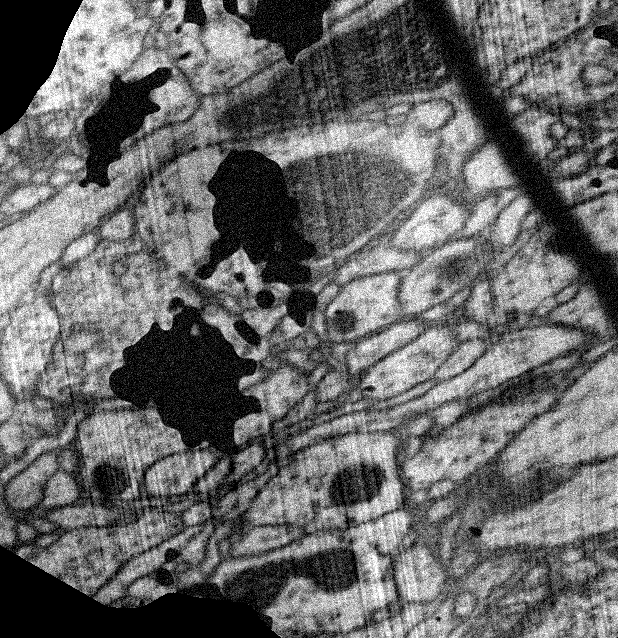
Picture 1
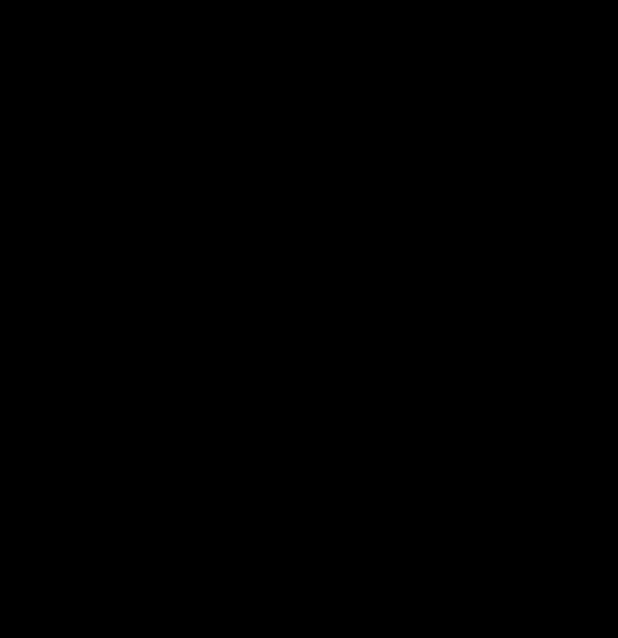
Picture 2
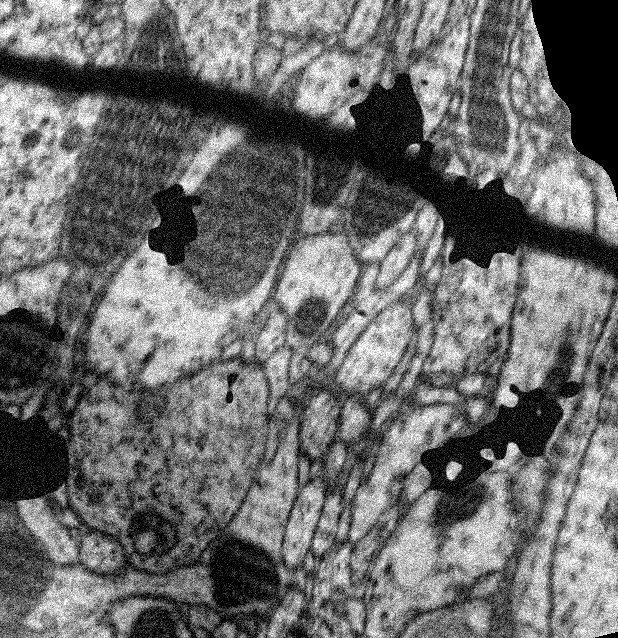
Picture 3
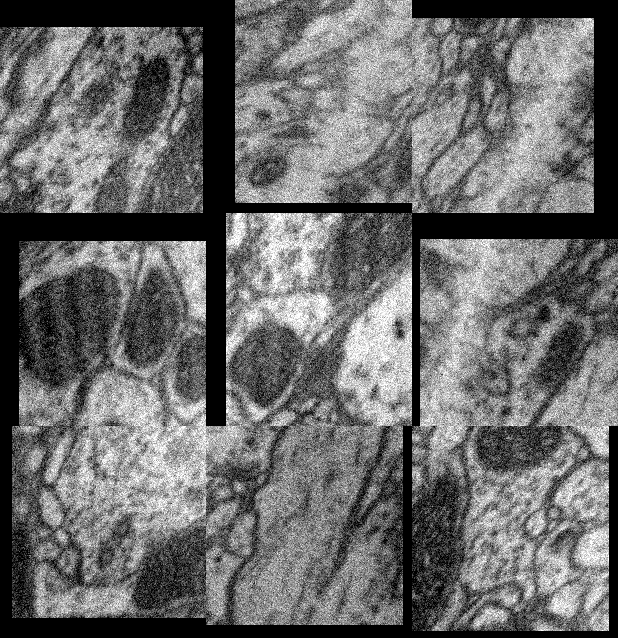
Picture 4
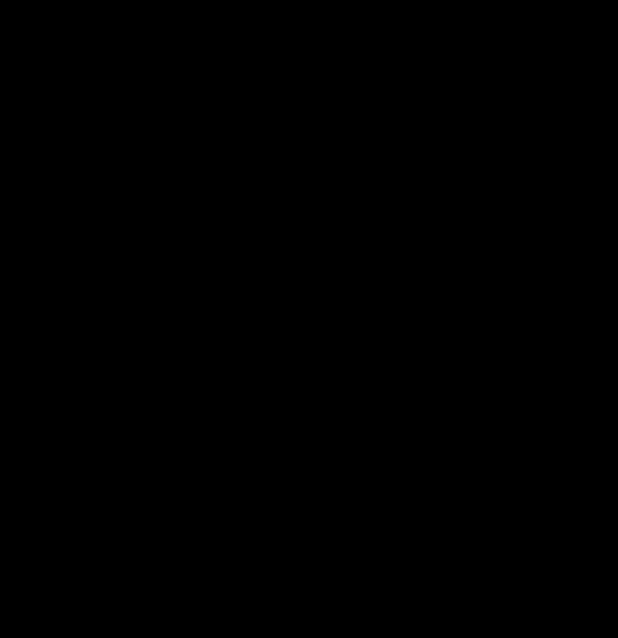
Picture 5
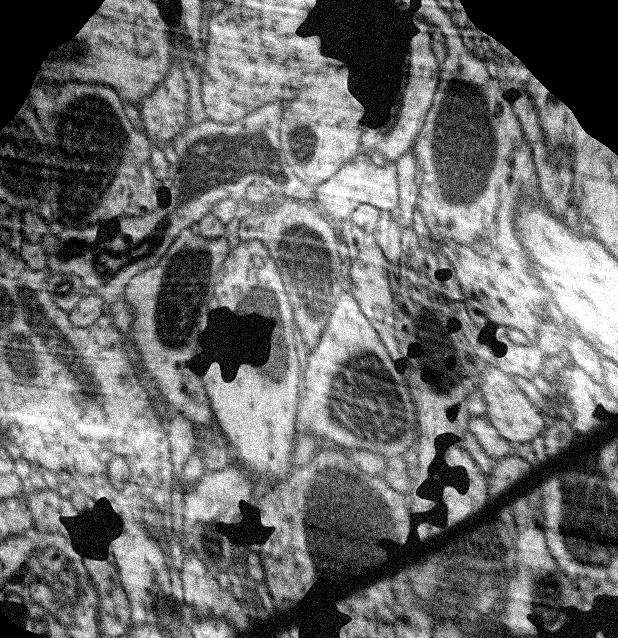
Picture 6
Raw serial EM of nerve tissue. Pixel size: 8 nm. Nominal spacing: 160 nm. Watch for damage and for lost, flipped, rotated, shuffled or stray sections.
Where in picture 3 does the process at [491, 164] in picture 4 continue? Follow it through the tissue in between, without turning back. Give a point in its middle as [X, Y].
[324, 537]

